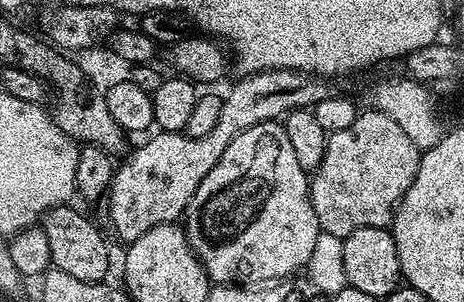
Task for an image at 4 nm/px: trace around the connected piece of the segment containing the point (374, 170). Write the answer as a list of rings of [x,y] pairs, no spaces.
[[[376,109],[368,110],[362,110],[347,129],[339,129],[339,133],[329,135],[323,161],[309,180],[309,200],[315,209],[318,228],[342,240],[364,226],[388,228],[392,224],[397,205],[407,193],[422,157],[411,137],[407,137],[391,117]]]

